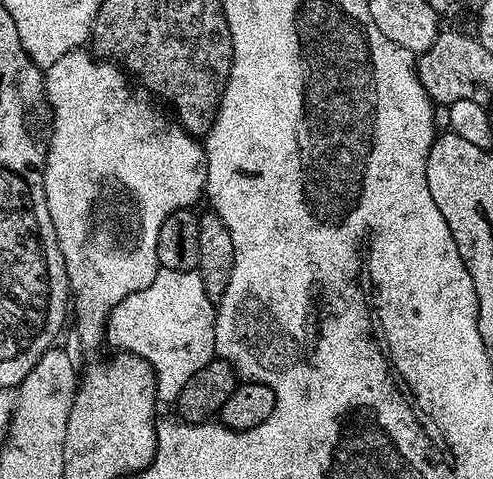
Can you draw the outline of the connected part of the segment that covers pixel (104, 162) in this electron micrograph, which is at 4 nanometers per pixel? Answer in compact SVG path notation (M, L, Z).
M78 49L59 57L44 77L51 130L41 171L43 189L67 269L71 307L77 310L77 335L83 346L97 347L105 339L105 324L113 307L155 281L159 270L157 242L163 221L171 213L192 208L192 203L205 195L205 148L122 68L88 50Z

